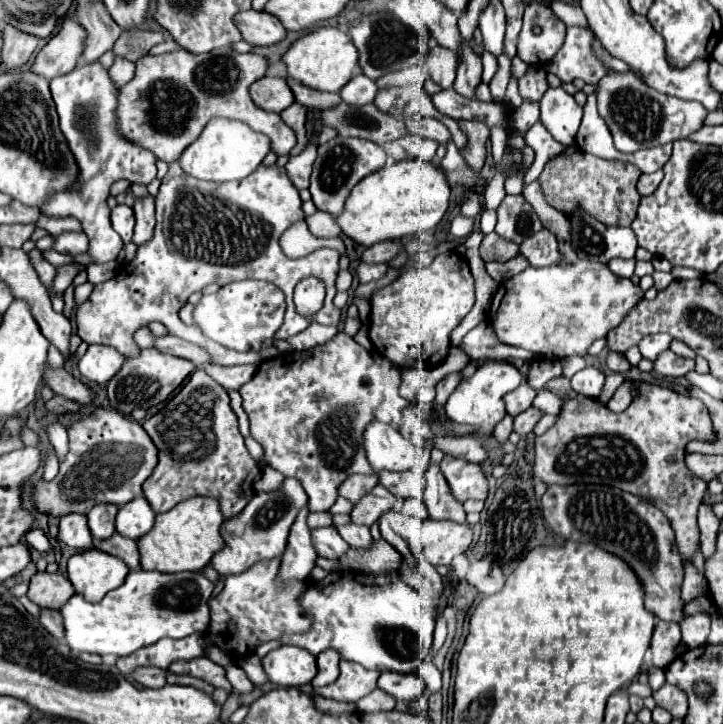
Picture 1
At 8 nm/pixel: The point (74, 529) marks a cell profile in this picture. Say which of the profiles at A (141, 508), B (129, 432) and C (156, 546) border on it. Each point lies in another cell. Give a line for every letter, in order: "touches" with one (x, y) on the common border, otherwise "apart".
A: apart
B: touches (73, 513)
C: apart

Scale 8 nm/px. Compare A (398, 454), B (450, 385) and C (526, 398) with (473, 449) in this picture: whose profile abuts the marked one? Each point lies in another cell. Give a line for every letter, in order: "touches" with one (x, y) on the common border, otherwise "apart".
A: apart
B: apart
C: apart

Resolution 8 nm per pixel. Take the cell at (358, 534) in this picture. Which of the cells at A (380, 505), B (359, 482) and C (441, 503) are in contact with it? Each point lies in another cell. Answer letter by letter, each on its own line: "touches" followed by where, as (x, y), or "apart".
A: touches (359, 523)
B: apart
C: apart

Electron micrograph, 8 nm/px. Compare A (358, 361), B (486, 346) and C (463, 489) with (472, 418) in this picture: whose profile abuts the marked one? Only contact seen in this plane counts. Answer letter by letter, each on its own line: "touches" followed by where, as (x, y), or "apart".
A: apart
B: touches (493, 360)
C: apart

